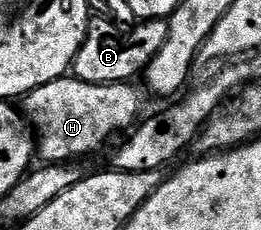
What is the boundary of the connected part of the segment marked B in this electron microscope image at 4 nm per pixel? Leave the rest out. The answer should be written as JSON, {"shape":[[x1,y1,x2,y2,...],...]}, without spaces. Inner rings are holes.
{"shape":[[93,17,88,24,86,38,76,59,72,62,71,73,90,84,126,82,135,79,146,70,150,60,166,44,168,24,163,18,150,18,137,21,136,26,119,26,104,18]]}

